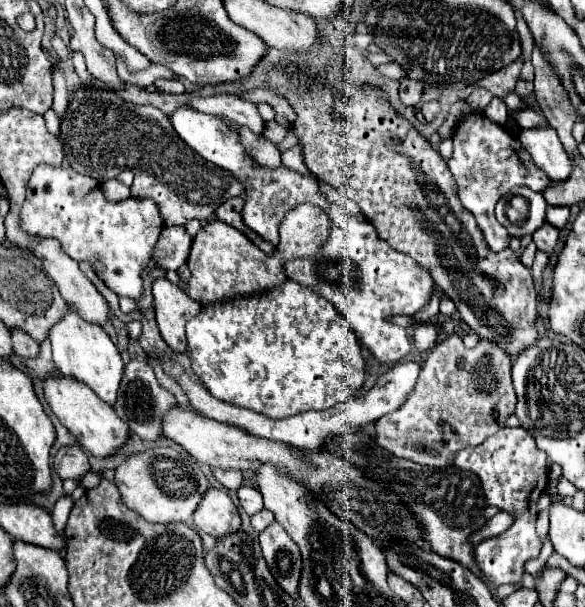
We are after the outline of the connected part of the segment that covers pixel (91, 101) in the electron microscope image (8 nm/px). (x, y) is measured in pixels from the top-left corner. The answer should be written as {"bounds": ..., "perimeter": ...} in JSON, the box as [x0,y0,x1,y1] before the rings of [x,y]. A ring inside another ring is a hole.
{"bounds":[60,88,244,226],"perimeter":[[[80,88],[80,94],[76,94],[76,98],[70,102],[66,118],[62,120],[60,140],[64,146],[64,164],[72,166],[80,174],[88,174],[100,182],[106,182],[116,178],[122,170],[132,170],[132,196],[152,198],[158,204],[166,226],[186,226],[186,222],[194,218],[204,222],[216,212],[218,204],[244,192],[242,184],[230,176],[230,172],[206,162],[182,138],[178,138],[170,118],[162,110],[154,106],[136,106],[106,88]]]}

